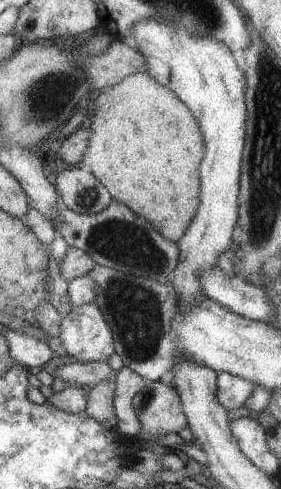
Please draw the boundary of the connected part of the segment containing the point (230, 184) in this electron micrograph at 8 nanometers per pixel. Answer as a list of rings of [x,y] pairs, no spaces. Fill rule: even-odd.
[[[163,16],[143,18],[131,25],[130,39],[119,39],[131,46],[135,46],[145,57],[148,74],[167,89],[171,89],[195,116],[198,121],[205,146],[205,155],[199,166],[200,194],[197,213],[187,228],[183,237],[176,243],[178,247],[178,264],[171,277],[171,285],[175,293],[185,306],[193,306],[198,300],[206,297],[200,282],[203,270],[217,267],[219,256],[227,251],[232,243],[234,229],[239,219],[239,184],[242,168],[242,151],[244,150],[246,132],[246,77],[237,67],[232,51],[211,35],[190,34],[189,29],[180,26],[175,17],[173,21]]]

